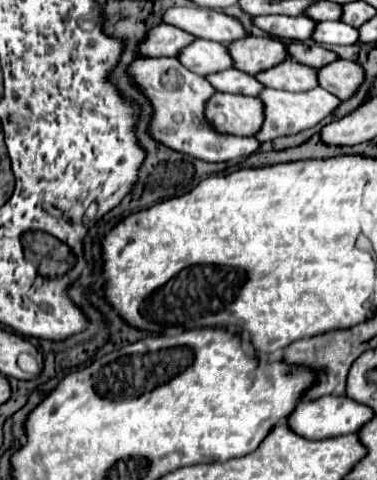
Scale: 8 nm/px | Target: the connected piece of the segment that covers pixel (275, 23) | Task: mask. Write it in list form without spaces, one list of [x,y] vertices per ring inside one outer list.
[[[257,16],[255,26],[269,32],[275,38],[291,38],[291,40],[307,40],[311,38],[311,30],[315,30],[315,20],[309,16]]]

